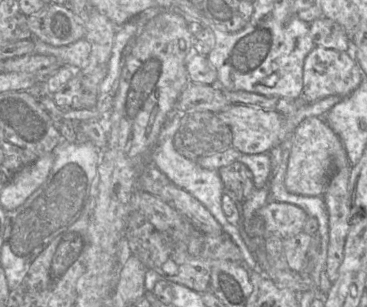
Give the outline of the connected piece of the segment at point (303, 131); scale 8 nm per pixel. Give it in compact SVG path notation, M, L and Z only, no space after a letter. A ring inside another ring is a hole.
M323 117L305 119L294 129L286 143L286 149L290 149L290 159L284 184L292 194L322 196L332 174L350 164L341 140Z

